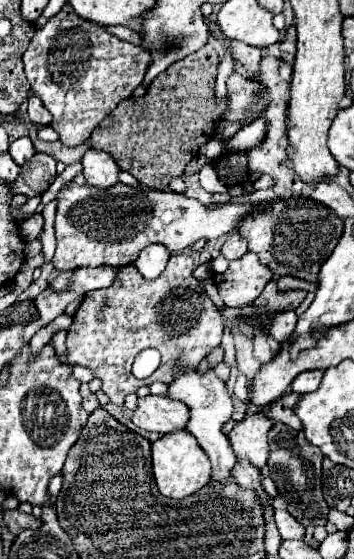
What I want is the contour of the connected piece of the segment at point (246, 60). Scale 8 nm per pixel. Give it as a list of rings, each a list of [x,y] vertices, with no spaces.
[[[209,21],[209,33],[217,39],[217,43],[223,47],[223,49],[229,49],[233,59],[239,61],[247,71],[249,71],[249,77],[251,79],[257,79],[257,69],[259,69],[259,61],[261,61],[261,51],[257,47],[251,47],[251,45],[245,45],[241,41],[233,41],[233,39],[225,39],[225,35],[221,35],[221,29],[217,23],[211,23]]]

